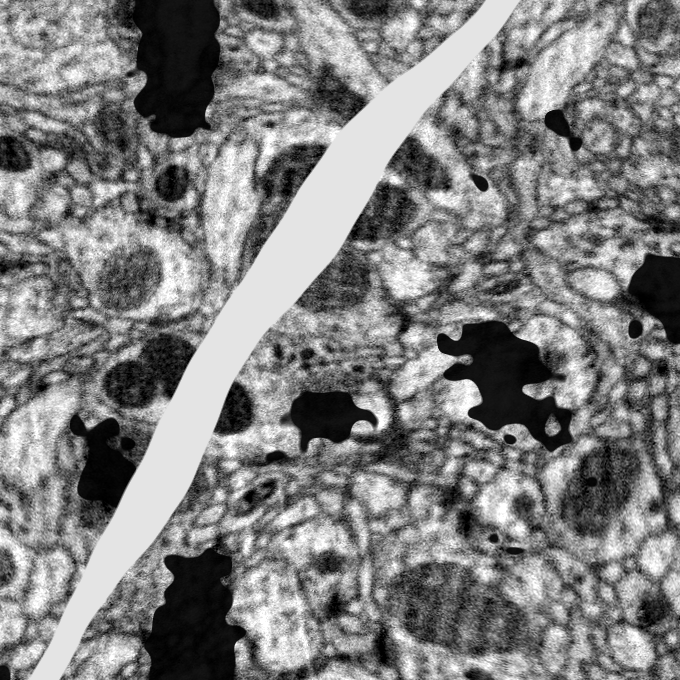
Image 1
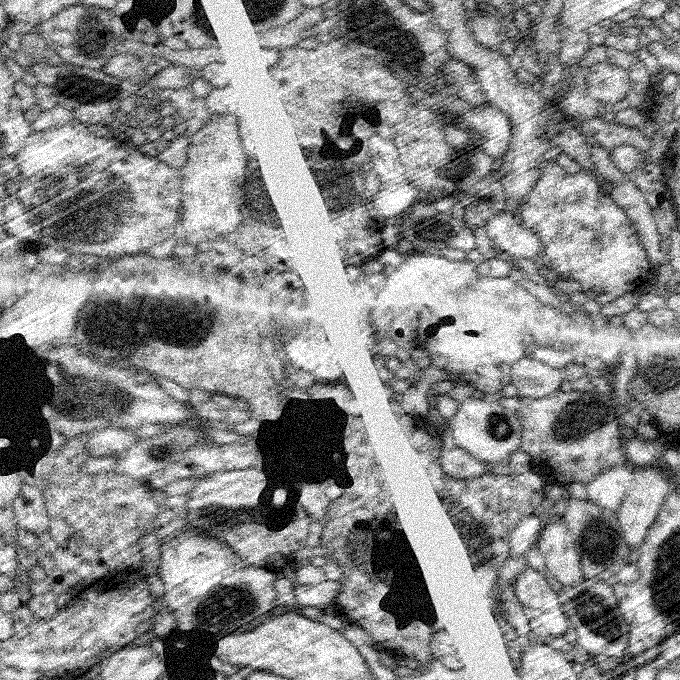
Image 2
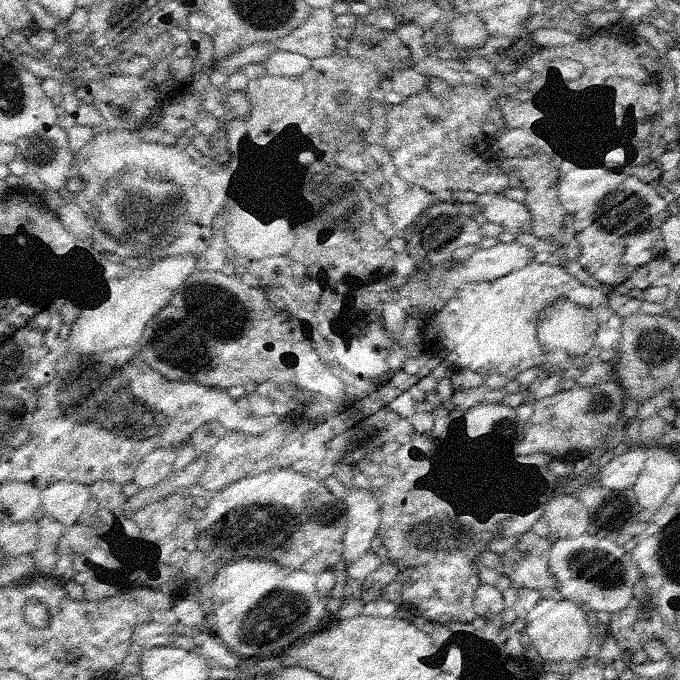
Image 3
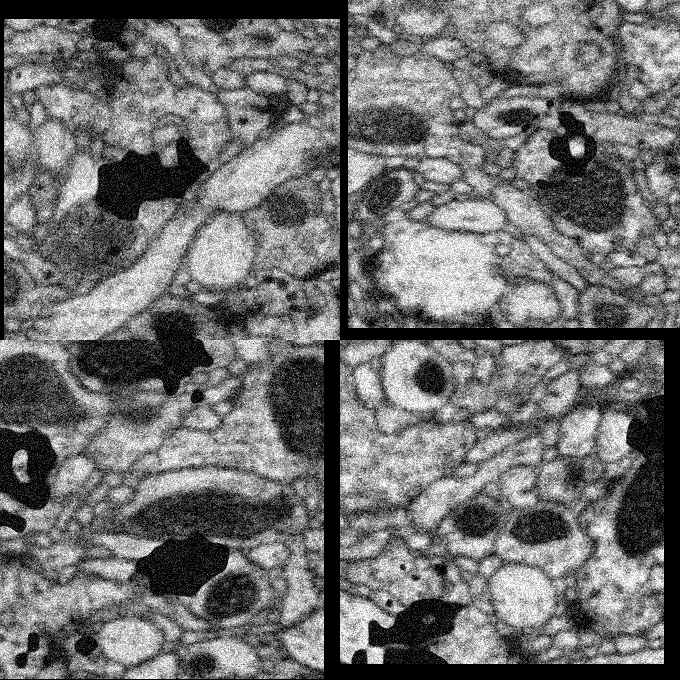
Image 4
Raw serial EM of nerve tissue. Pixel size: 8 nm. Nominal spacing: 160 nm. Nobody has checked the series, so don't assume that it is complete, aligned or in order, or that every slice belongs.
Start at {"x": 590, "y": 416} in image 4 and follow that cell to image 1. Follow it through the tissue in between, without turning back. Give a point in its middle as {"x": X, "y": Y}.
{"x": 655, "y": 561}

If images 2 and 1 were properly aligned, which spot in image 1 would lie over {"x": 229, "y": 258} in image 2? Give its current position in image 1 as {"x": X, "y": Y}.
{"x": 283, "y": 342}

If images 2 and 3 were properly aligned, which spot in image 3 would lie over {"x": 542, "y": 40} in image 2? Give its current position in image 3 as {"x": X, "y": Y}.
{"x": 532, "y": 53}

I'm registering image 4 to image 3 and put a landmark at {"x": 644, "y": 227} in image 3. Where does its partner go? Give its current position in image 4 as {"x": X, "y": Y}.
{"x": 614, "y": 213}

